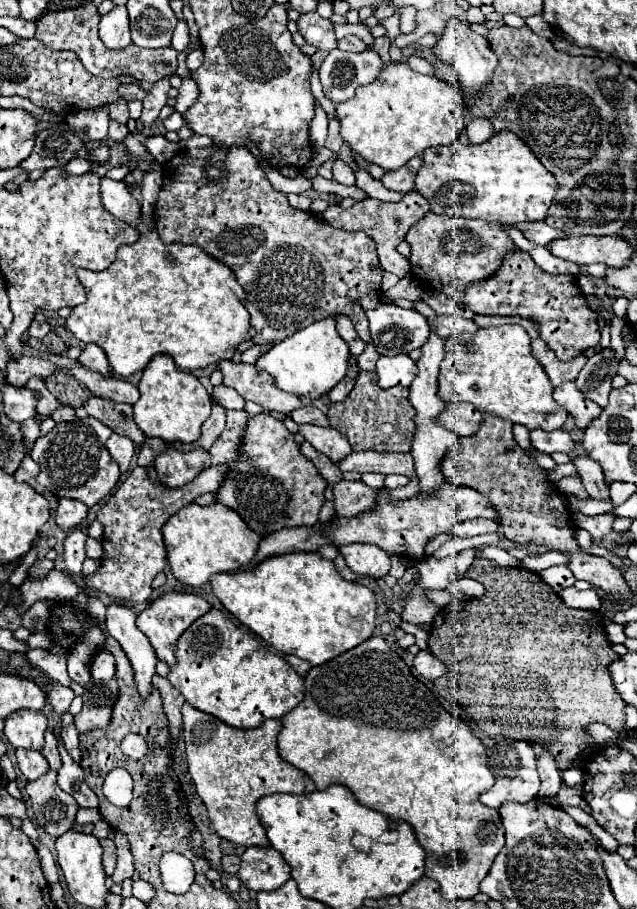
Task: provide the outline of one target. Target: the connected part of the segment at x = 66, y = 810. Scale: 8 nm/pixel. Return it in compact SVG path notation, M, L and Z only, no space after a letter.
M48 770L38 780L26 784L26 792L32 800L36 824L50 836L62 836L74 826L78 804L72 796L62 792L56 784L56 770Z

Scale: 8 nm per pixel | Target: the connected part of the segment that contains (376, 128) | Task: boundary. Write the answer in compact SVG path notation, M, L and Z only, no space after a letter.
M390 62L380 72L376 82L368 86L360 86L360 90L356 90L356 96L352 100L338 104L338 120L340 120L340 134L344 142L348 142L350 148L356 154L360 154L364 160L378 164L386 172L404 166L410 158L422 154L426 148L440 144L452 146L460 138L466 126L462 94L434 76L422 76L418 72L412 72L404 62L400 64Z

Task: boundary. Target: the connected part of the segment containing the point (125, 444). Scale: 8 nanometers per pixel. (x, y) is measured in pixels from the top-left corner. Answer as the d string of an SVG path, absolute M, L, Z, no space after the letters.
M112 434L106 442L106 448L110 452L110 456L116 460L116 464L120 466L122 472L128 470L130 466L130 460L134 456L134 442L130 438L124 438L124 436L118 436L118 434Z

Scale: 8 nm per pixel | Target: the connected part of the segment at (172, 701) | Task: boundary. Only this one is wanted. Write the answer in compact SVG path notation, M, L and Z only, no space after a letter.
M154 674L152 676L152 684L160 690L162 694L162 704L164 704L164 712L170 720L170 734L172 734L172 740L176 740L178 732L180 732L180 726L182 726L182 716L180 716L180 708L184 704L184 698L182 694L162 676Z

